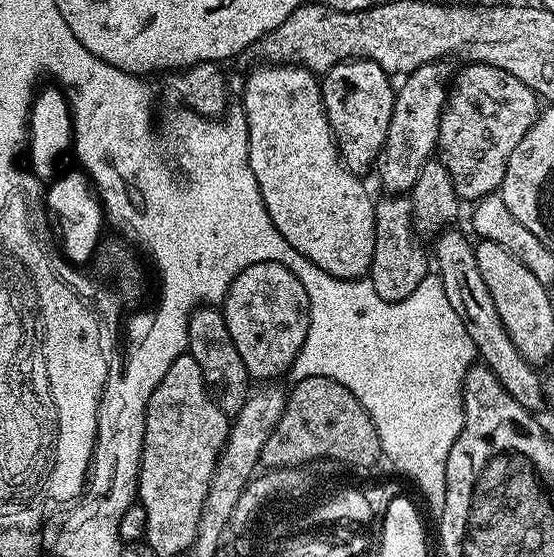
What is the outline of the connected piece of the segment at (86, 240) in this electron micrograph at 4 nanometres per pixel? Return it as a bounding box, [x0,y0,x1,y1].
[46,172,106,267]

